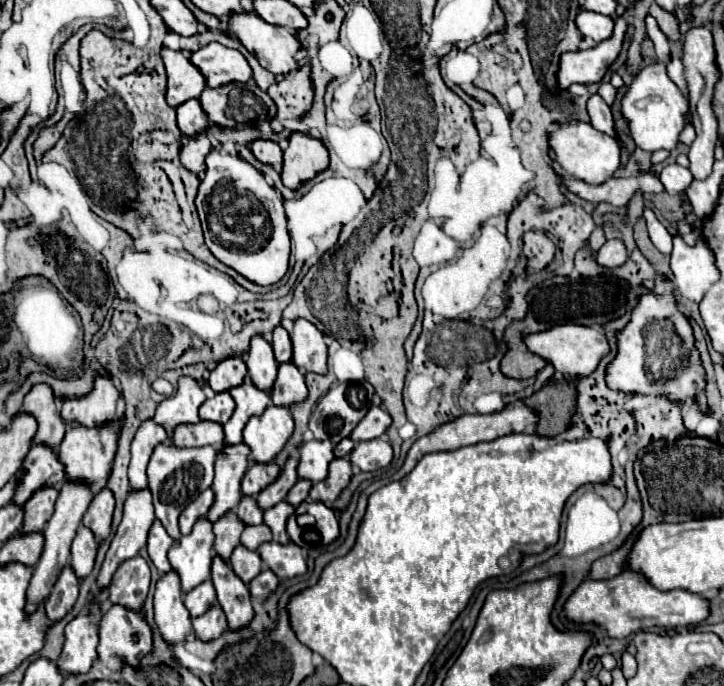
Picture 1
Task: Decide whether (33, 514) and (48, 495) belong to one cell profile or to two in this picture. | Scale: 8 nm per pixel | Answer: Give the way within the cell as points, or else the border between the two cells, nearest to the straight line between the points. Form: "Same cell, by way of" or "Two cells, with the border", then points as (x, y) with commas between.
Same cell, by way of (35, 502)

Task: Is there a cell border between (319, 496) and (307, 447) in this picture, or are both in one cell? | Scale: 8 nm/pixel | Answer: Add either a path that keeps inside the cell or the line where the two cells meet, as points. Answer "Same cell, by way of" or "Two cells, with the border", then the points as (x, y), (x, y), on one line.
Two cells, with the border (313, 483), (320, 482), (320, 480), (326, 478), (329, 465), (335, 458)

